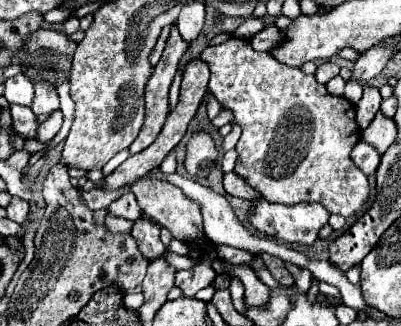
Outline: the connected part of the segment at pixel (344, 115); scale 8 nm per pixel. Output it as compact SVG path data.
M230 37L228 41L220 43L220 45L212 45L212 47L206 47L202 53L200 53L200 59L204 59L204 63L210 65L210 91L216 95L216 99L234 111L234 117L236 117L236 123L242 127L242 137L236 145L236 151L238 151L238 161L236 161L236 173L240 177L246 179L246 183L250 183L252 189L256 189L266 201L272 201L272 203L282 203L282 205L296 205L296 203L302 203L302 201L308 201L308 203L322 203L332 215L342 215L344 219L356 215L362 205L368 201L370 197L370 185L368 185L368 177L352 163L352 147L356 147L356 143L360 141L360 127L356 123L356 107L346 99L346 97L338 97L338 95L330 95L326 85L318 83L314 75L304 75L298 67L290 67L286 63L280 63L276 61L270 53L258 53L258 51L252 51L250 43L246 39L236 39L236 37Z

